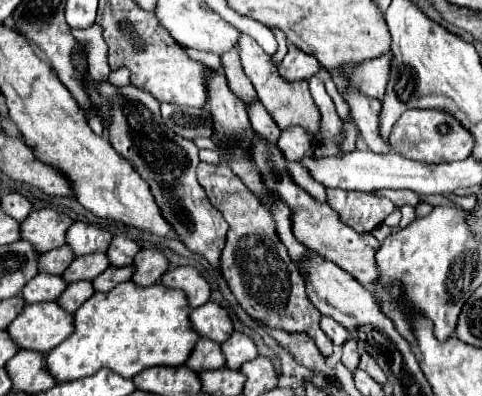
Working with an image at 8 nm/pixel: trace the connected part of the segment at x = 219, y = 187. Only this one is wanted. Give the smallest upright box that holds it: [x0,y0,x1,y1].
[198,161,332,355]

